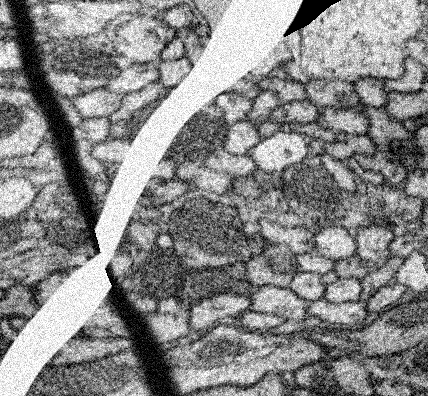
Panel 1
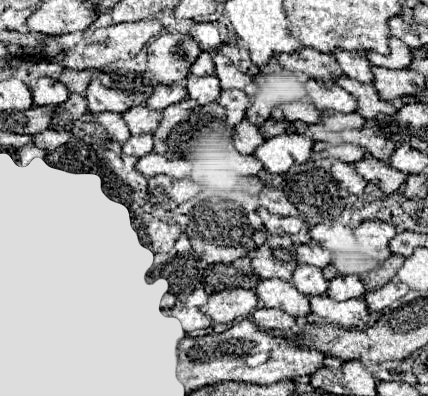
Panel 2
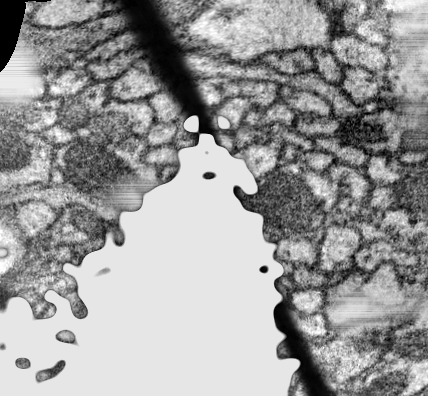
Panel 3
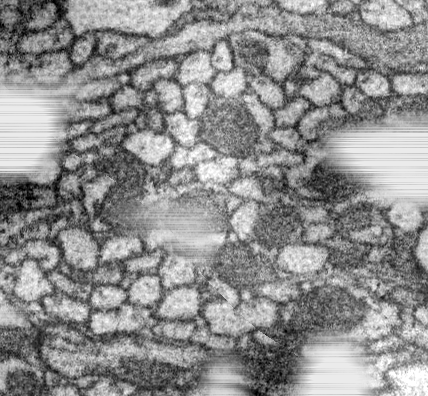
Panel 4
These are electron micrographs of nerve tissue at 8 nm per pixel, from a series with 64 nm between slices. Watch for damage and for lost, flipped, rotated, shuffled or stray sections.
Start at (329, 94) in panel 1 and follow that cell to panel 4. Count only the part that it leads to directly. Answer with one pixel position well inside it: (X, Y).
(110, 44)

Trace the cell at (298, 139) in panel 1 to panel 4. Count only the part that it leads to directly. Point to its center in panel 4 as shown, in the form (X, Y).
(152, 148)

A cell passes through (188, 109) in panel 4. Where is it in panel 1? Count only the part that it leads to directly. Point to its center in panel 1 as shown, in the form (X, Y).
(236, 106)

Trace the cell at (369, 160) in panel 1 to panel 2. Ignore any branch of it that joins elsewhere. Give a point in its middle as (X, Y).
(376, 146)

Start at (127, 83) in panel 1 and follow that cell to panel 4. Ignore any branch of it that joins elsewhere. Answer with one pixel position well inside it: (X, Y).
(271, 93)

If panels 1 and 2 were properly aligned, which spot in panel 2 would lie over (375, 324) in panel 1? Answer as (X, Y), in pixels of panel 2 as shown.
(384, 324)

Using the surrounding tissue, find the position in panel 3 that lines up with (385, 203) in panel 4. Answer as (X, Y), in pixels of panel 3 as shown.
(51, 204)

